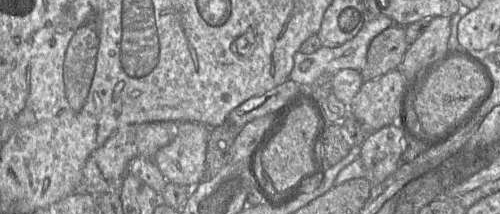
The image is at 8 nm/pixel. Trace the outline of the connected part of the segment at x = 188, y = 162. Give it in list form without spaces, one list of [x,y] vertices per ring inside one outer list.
[[[175,121],[178,124],[176,137],[154,156],[154,161],[168,182],[193,189],[205,178],[205,160],[210,127],[193,121]]]

